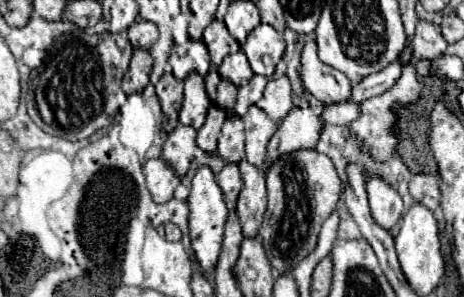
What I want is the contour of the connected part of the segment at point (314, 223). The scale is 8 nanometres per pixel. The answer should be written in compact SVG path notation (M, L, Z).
M301 149L277 157L267 169L267 211L259 235L275 271L295 269L295 265L315 249L323 221L335 211L343 191L331 159L315 149Z

